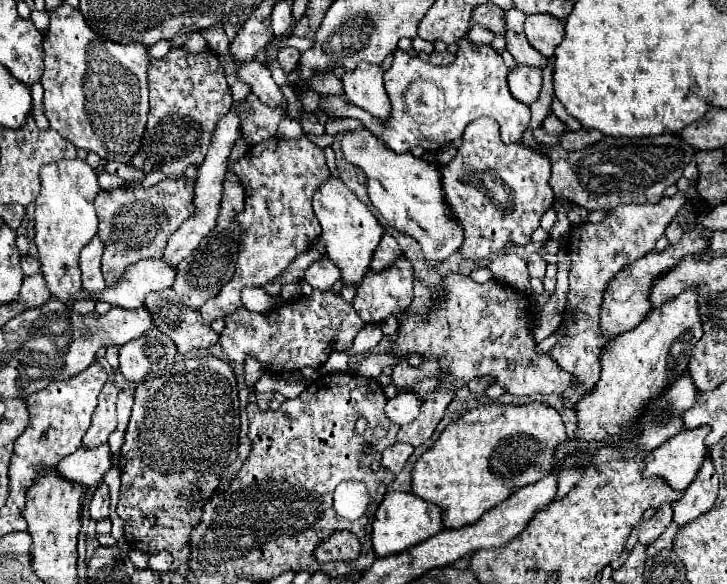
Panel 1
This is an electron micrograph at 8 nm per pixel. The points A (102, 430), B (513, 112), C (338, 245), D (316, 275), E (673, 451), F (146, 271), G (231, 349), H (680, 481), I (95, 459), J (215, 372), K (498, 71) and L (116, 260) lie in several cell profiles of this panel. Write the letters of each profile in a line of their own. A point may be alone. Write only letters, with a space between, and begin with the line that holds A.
A
B K
C
D
E H
F
G
I
J
L

